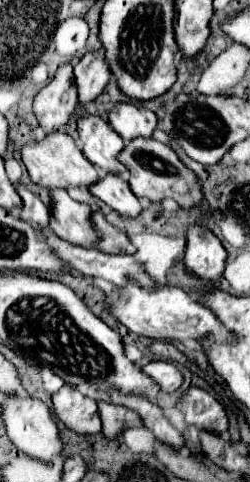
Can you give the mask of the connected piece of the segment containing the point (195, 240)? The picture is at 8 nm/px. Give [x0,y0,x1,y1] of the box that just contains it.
[185,226,227,282]

